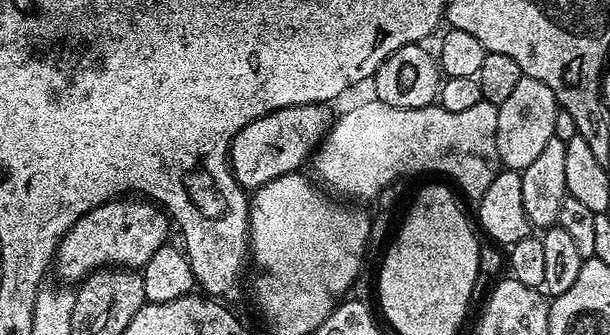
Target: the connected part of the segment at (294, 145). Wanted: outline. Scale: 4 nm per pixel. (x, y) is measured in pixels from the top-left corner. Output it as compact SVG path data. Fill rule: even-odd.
M328 104L286 106L273 112L267 112L262 118L250 122L250 126L242 126L242 130L238 130L238 134L232 139L231 148L228 149L232 177L240 183L241 188L255 190L282 174L290 174L303 169L306 161L320 147L321 140L324 139L324 135L332 126L334 116L333 113L328 113L328 110L330 110Z

